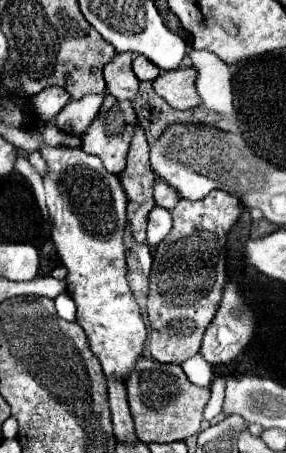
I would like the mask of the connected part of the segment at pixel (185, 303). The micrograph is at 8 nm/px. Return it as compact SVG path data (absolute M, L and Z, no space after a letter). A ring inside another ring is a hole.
M211 190L203 200L181 200L173 216L173 230L153 250L151 290L147 302L149 350L159 362L181 364L199 352L205 328L215 316L225 284L227 232L239 218L239 200L223 190Z

